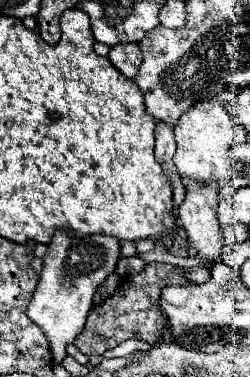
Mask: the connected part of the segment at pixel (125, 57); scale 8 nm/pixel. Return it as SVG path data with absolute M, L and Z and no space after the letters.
M121 43L117 47L111 47L107 59L113 63L113 67L117 67L117 71L121 71L129 79L135 77L135 73L139 71L139 65L143 61L139 45L135 45L135 43Z

